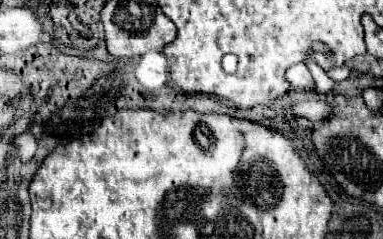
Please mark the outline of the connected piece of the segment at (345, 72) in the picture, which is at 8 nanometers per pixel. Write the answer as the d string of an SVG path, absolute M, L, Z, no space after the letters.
M339 66L335 70L327 70L327 76L333 80L333 82L343 82L343 80L349 80L353 76L353 68L349 66Z

